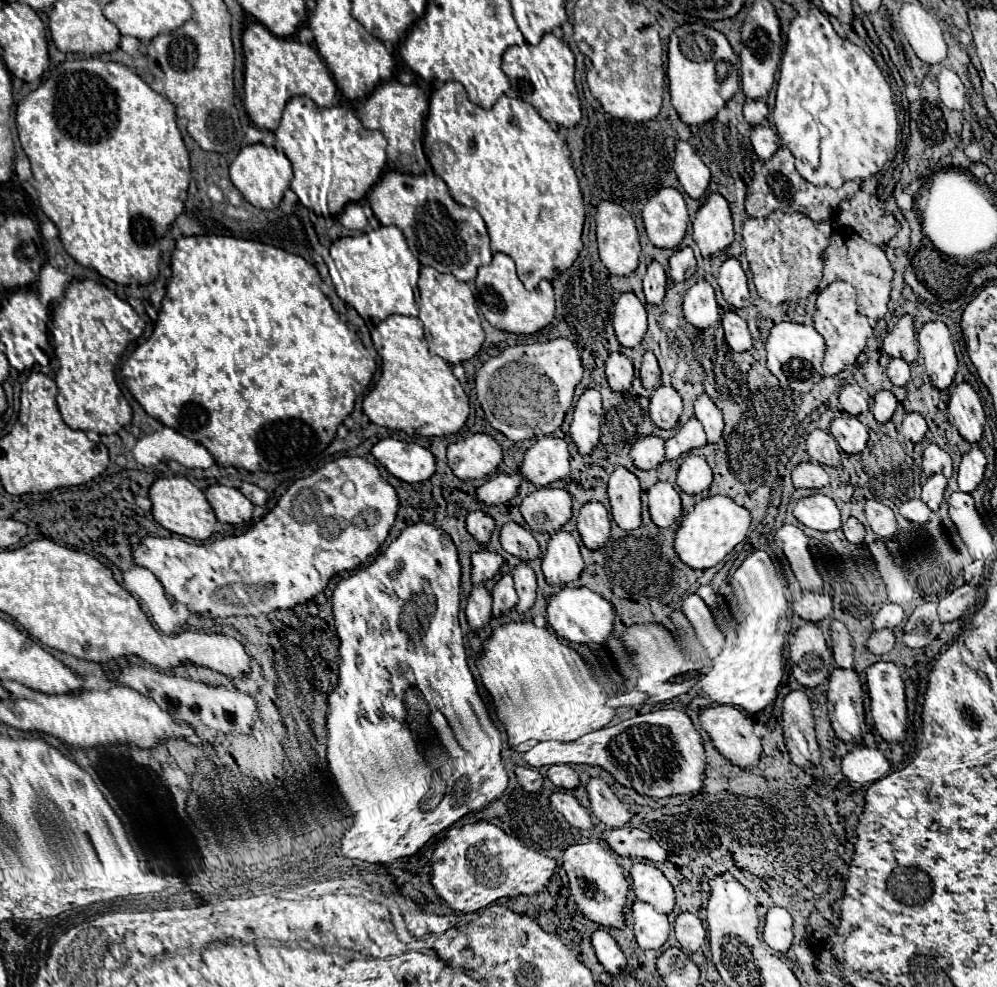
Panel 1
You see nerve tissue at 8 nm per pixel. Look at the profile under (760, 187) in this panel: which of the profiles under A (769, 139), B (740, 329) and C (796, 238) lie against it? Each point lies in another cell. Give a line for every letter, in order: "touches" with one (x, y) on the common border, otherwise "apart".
A: touches (773, 155)
B: apart
C: touches (791, 213)

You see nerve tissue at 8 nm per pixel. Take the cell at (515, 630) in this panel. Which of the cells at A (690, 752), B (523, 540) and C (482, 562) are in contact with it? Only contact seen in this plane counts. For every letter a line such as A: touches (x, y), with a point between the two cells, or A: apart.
A: touches (573, 739)
B: apart
C: apart

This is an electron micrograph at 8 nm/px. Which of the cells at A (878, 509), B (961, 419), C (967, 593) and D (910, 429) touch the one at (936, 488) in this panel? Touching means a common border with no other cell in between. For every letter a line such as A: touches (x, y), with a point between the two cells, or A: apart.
A: apart
B: apart
C: apart
D: apart

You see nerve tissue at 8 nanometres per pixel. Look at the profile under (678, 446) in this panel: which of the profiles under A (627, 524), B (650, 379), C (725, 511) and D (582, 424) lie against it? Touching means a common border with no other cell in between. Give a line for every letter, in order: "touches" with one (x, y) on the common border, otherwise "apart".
A: apart
B: apart
C: apart
D: apart

